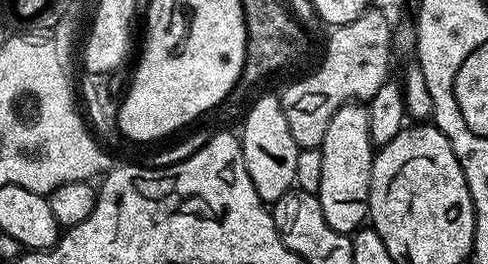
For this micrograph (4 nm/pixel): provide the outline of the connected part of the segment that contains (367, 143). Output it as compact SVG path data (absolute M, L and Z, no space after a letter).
M356 101L338 109L338 113L330 117L330 125L326 125L326 133L319 146L322 153L322 185L318 194L322 214L326 216L330 229L338 229L338 233L343 235L359 231L368 219L374 146L367 125L367 111L367 106Z

